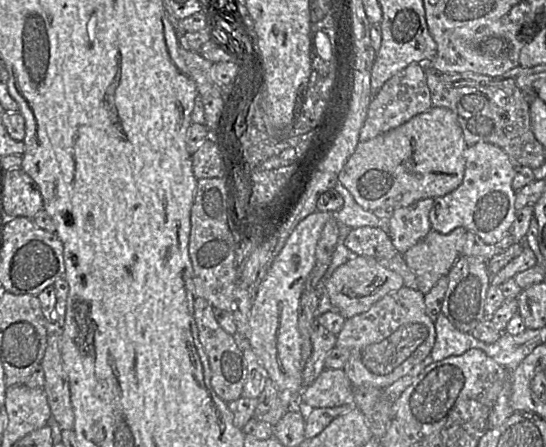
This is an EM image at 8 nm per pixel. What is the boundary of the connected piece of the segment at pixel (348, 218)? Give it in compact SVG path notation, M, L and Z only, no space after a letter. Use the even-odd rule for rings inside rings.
M338 182L334 189L344 199L342 208L333 212L333 218L335 218L339 224L349 226L352 229L370 226L380 228L387 233L389 219L378 218L373 212L362 208L341 183Z

